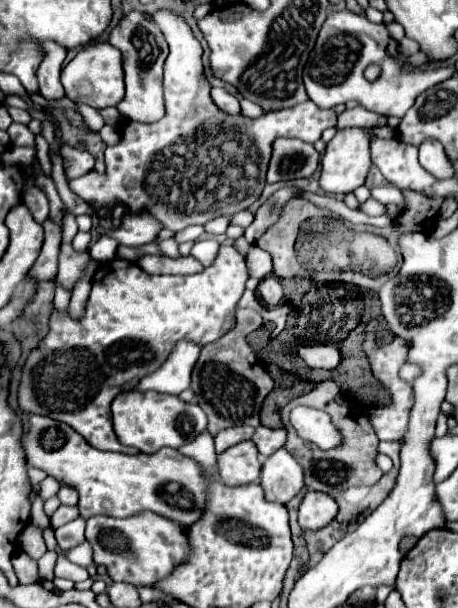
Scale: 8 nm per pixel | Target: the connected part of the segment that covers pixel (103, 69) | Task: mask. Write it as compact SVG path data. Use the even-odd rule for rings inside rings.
M108 42L84 48L62 70L62 84L66 96L76 104L88 104L98 110L116 106L124 98L124 70L122 70L120 50L112 48L112 44Z

